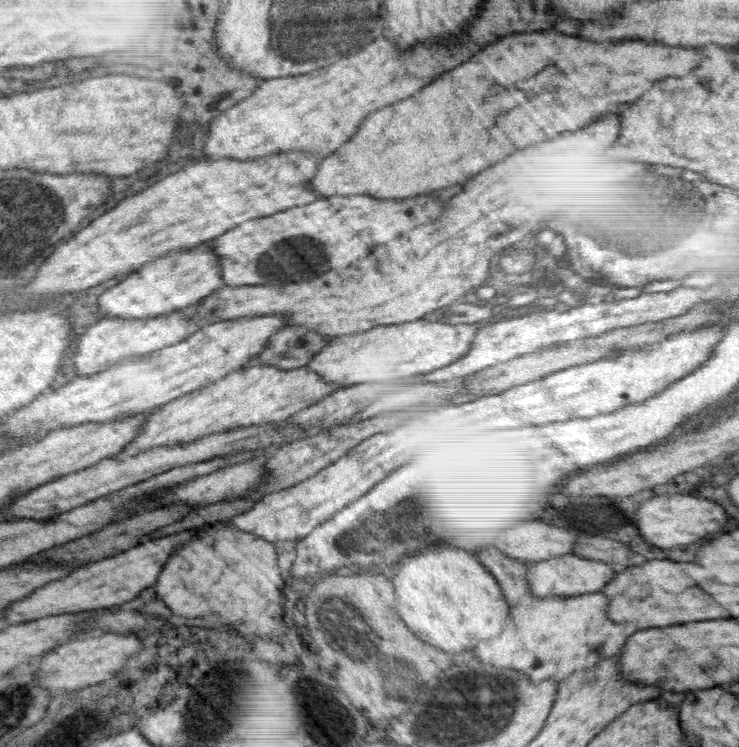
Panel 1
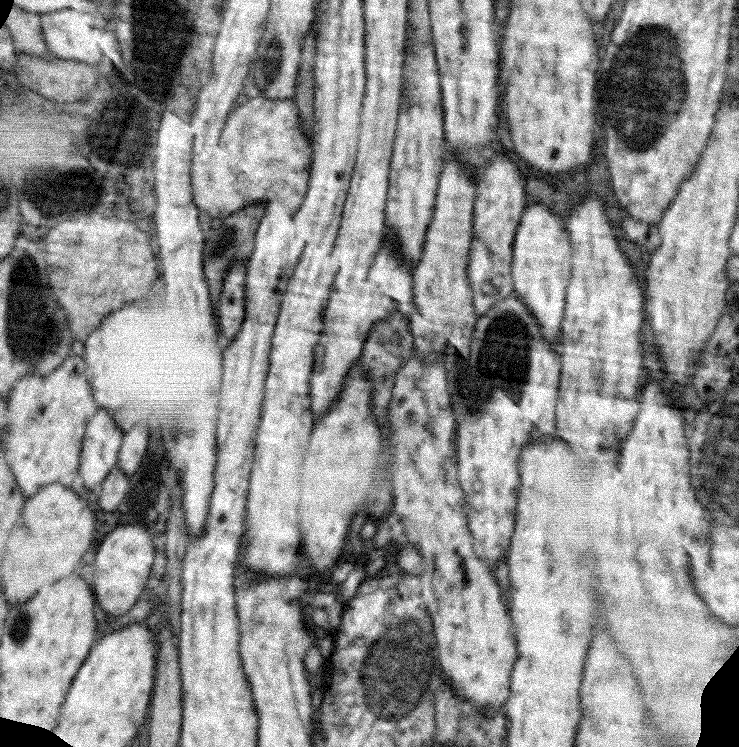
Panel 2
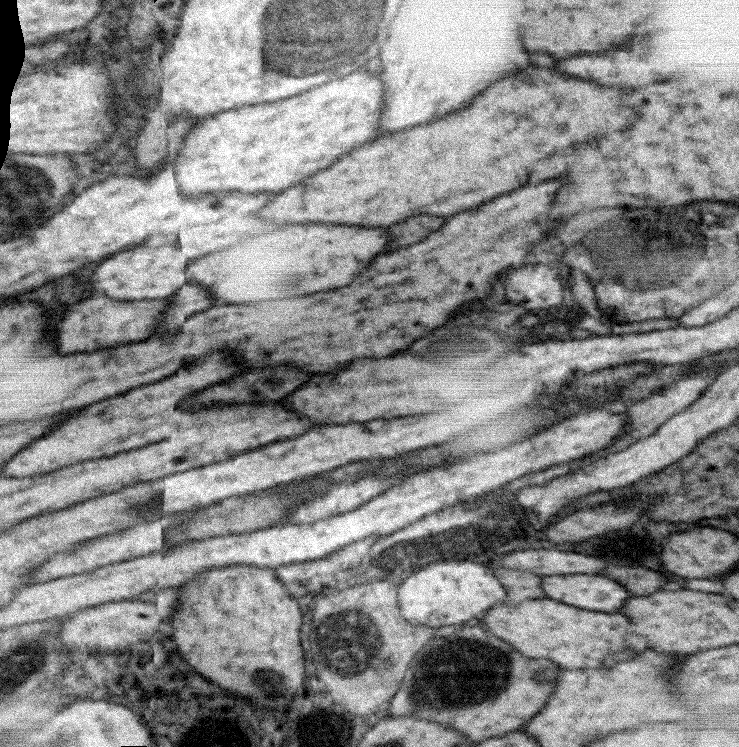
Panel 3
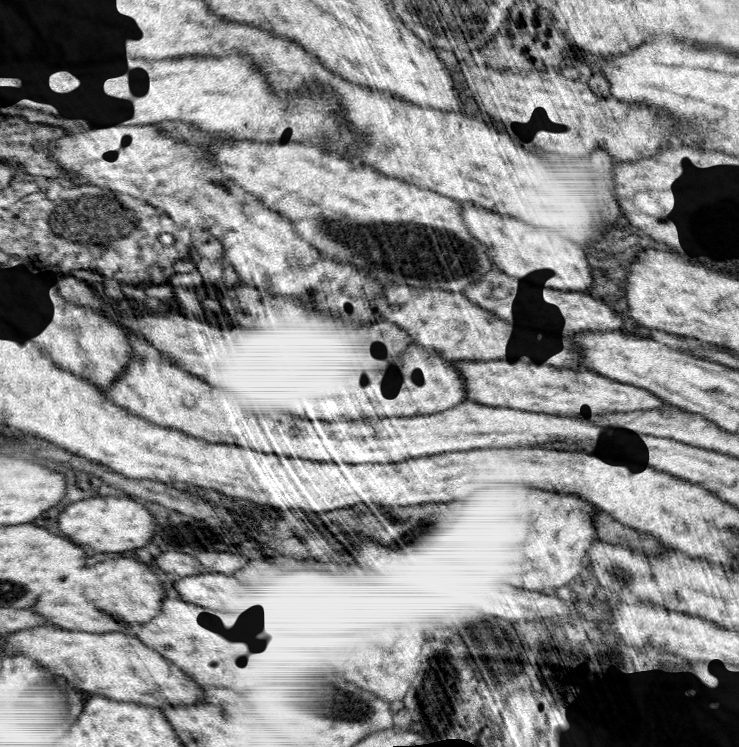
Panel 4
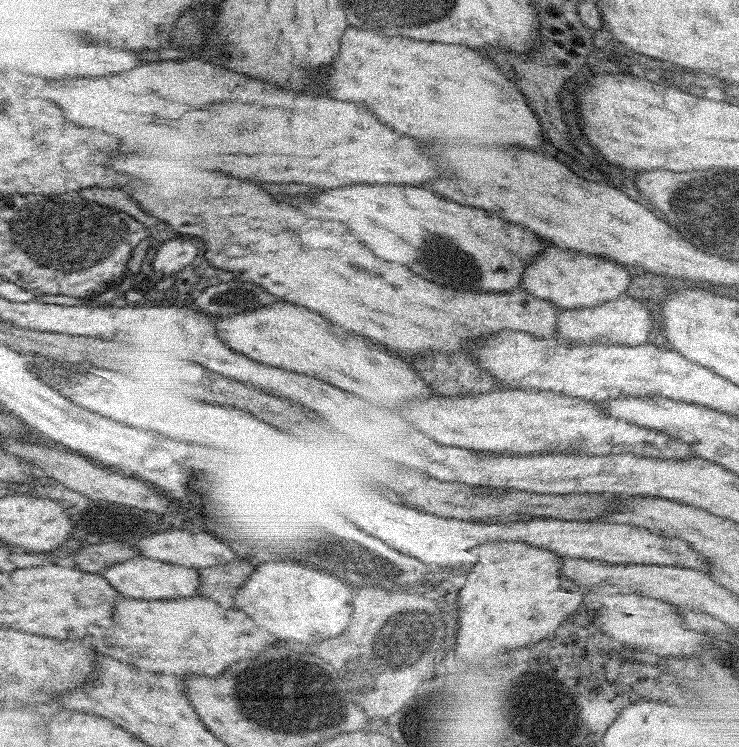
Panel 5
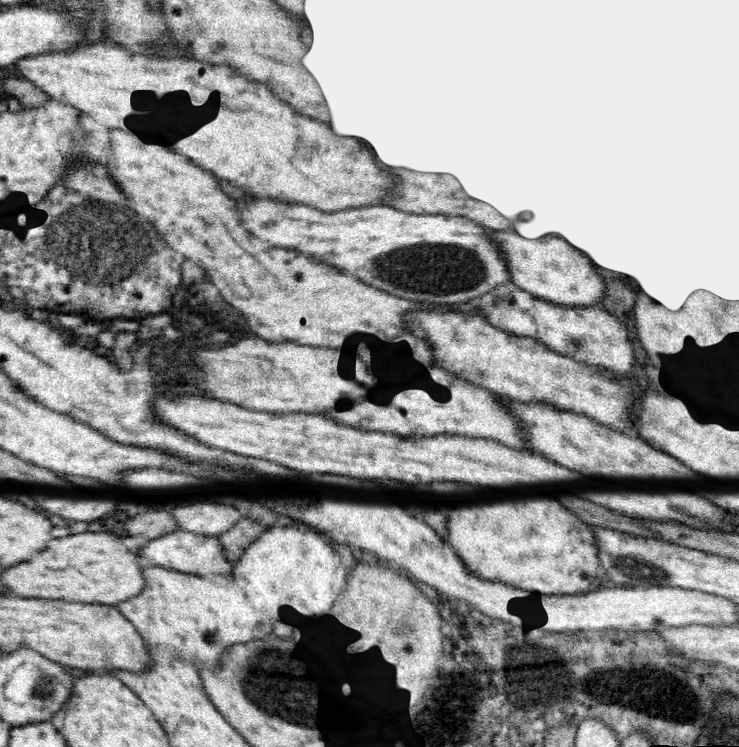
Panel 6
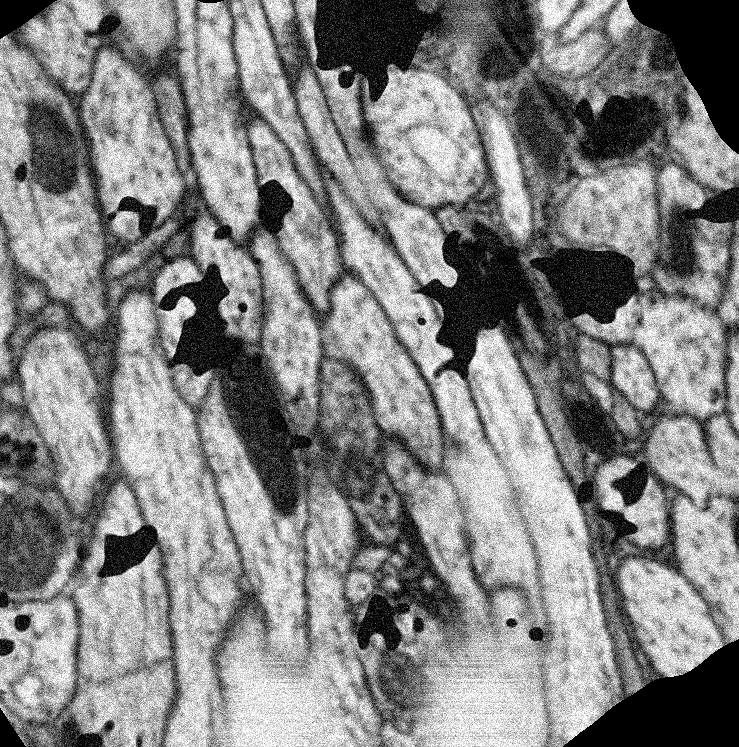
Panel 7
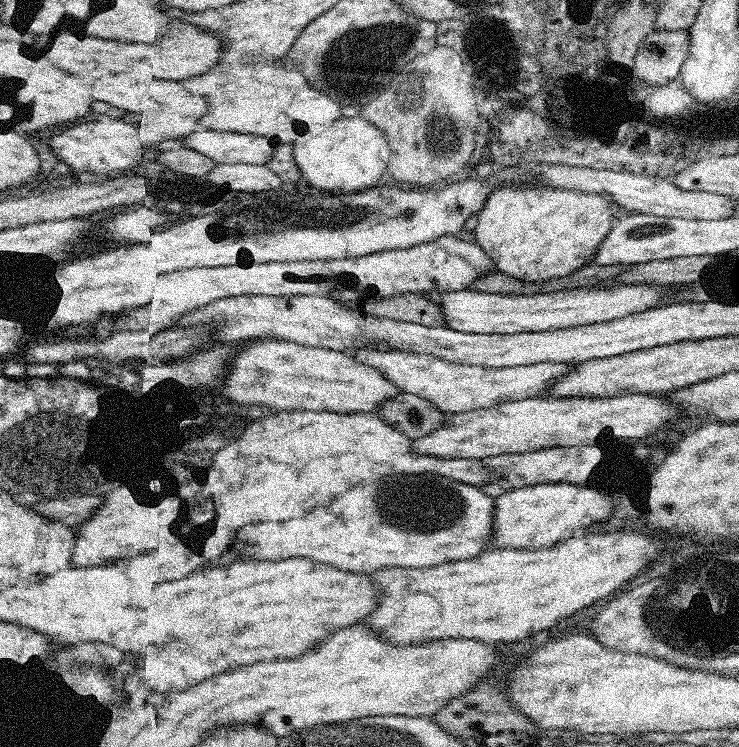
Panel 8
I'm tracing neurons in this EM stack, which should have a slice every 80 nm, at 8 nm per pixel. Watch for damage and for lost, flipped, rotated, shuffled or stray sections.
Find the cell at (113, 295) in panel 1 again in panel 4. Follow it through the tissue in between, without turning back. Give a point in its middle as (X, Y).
(522, 249)

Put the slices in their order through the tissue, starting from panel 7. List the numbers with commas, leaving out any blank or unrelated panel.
7, 4, 2, 6, 8, 1, 5, 3

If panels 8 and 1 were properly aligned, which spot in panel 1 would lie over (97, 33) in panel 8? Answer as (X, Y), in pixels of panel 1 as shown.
(699, 625)

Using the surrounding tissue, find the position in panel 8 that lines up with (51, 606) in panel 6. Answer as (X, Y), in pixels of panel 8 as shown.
(115, 31)

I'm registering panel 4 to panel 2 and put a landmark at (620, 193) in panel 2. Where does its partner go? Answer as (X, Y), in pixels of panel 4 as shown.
(640, 219)

